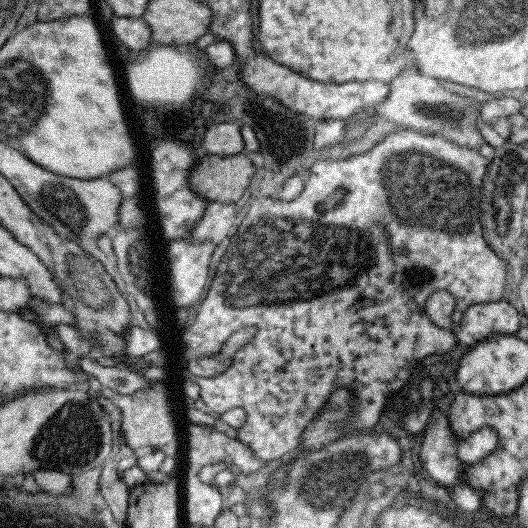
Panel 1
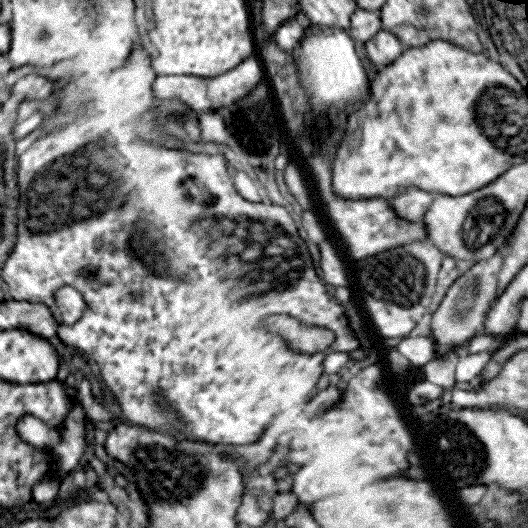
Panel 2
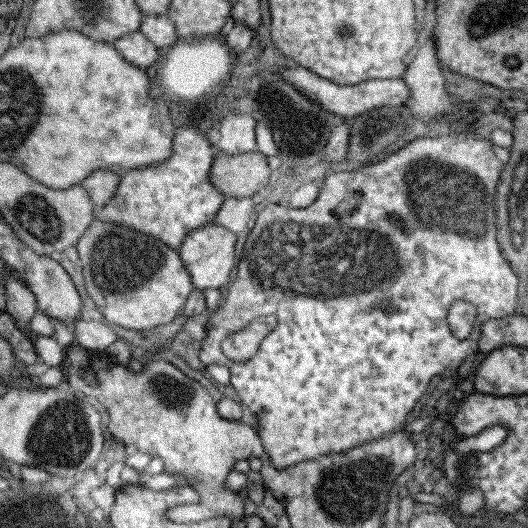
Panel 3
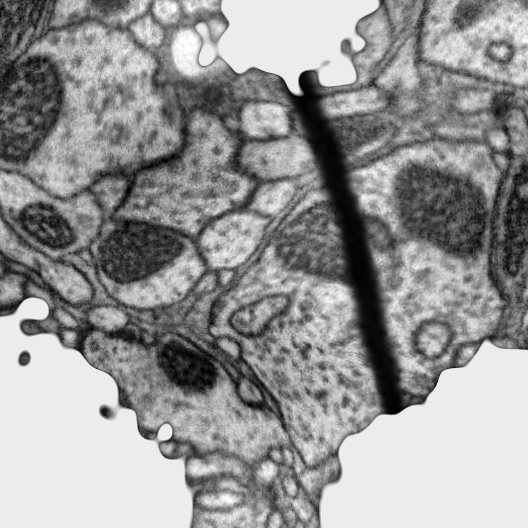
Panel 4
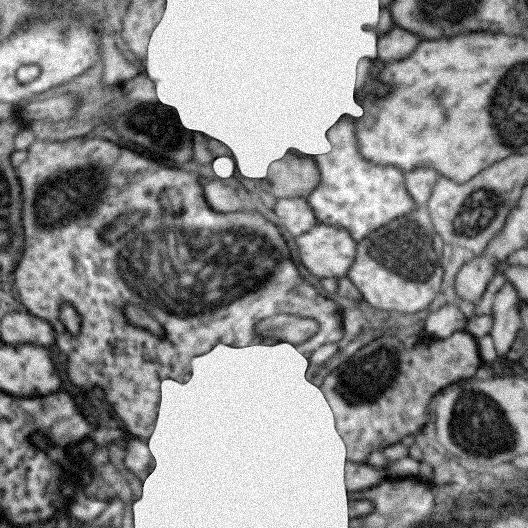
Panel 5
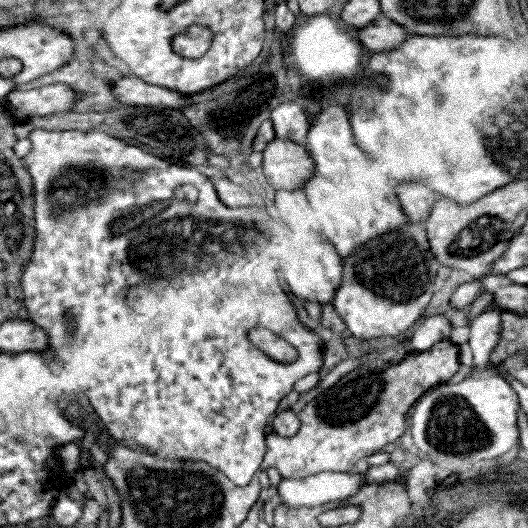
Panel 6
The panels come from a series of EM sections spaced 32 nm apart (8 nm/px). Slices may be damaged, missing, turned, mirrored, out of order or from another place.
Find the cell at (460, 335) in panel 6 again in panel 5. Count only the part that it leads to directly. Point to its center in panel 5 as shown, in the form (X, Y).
(479, 327)

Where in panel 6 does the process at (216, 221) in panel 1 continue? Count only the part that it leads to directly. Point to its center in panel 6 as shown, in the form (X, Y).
(296, 212)

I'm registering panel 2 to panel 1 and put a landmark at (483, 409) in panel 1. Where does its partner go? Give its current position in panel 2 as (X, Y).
(33, 398)

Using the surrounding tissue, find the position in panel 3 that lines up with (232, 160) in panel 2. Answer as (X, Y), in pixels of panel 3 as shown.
(319, 170)

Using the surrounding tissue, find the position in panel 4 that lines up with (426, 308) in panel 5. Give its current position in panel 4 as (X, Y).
(123, 304)

